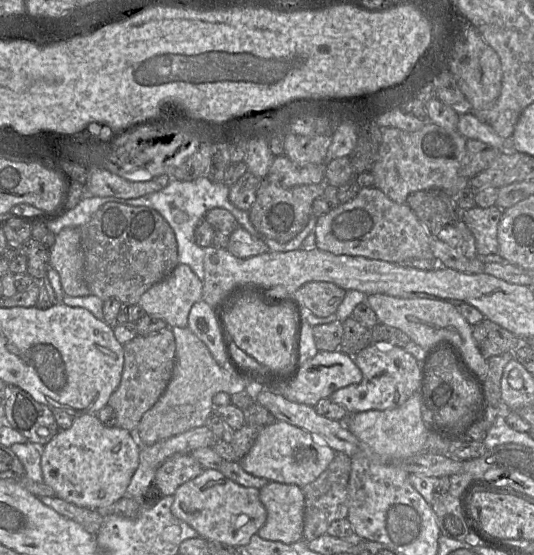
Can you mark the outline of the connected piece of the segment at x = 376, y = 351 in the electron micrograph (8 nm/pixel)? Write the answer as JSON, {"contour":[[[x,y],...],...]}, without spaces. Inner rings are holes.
{"contour":[[[371,343],[353,356],[353,360],[362,372],[362,381],[343,387],[329,397],[332,402],[342,405],[349,414],[392,409],[403,404],[417,391],[420,395],[421,364],[403,348]]]}

